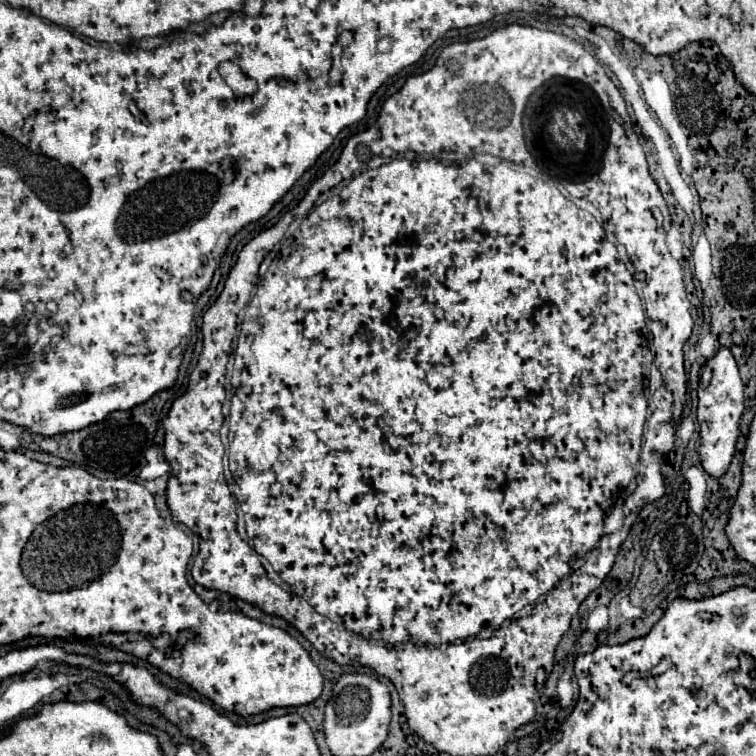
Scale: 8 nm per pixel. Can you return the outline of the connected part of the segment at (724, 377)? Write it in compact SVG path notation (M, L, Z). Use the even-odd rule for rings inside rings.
M720 349L712 359L706 361L706 367L712 371L712 379L708 385L702 385L698 389L698 423L700 423L700 461L702 467L712 475L720 477L726 473L732 455L734 445L740 435L740 417L744 411L744 391L742 381L738 375L736 361L730 353L730 349Z

